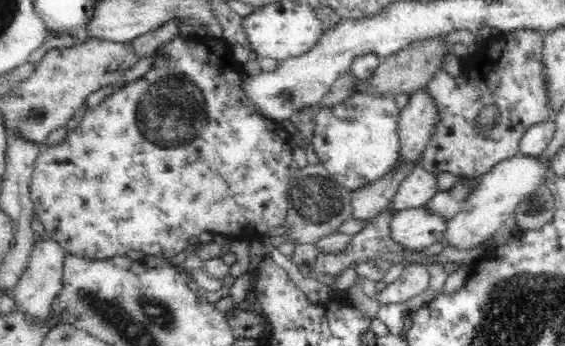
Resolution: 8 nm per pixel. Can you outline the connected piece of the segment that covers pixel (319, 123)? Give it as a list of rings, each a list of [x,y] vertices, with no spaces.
[[[354,89],[351,90],[351,96],[344,102],[329,108],[319,109],[314,120],[316,122],[314,135],[309,145],[317,154],[320,163],[308,164],[299,169],[299,174],[303,176],[330,175],[338,184],[341,184],[350,192],[359,191],[371,182],[375,182],[397,164],[397,158],[399,158],[399,127],[397,126],[399,126],[401,111],[393,95],[375,96]]]

